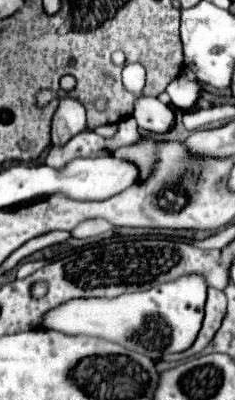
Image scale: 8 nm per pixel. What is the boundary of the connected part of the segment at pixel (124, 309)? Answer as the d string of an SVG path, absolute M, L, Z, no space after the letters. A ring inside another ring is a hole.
M181 275L141 293L123 293L113 299L89 297L69 299L47 311L41 327L55 329L67 335L99 337L131 351L143 353L153 361L163 355L181 353L193 345L203 321L203 305L207 297L207 279L203 275Z

